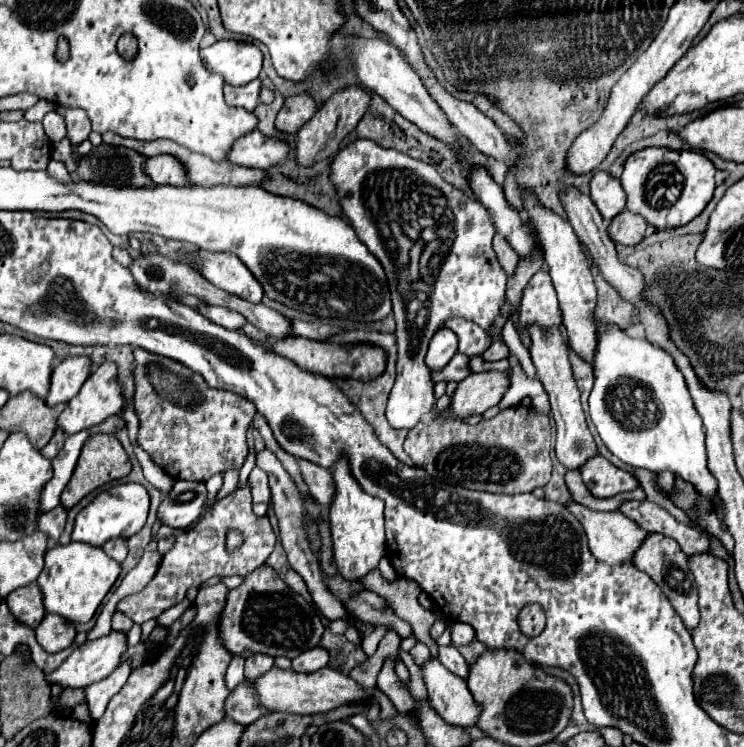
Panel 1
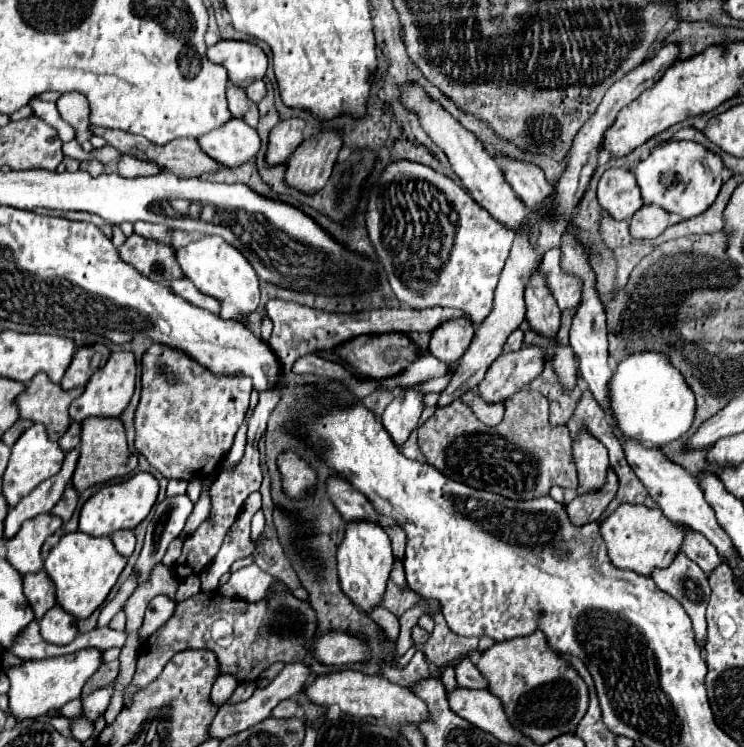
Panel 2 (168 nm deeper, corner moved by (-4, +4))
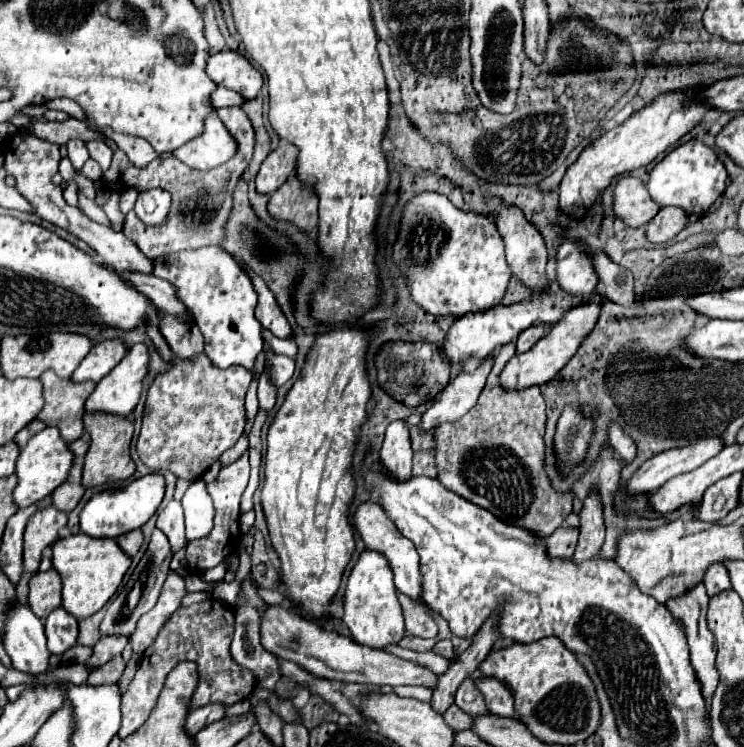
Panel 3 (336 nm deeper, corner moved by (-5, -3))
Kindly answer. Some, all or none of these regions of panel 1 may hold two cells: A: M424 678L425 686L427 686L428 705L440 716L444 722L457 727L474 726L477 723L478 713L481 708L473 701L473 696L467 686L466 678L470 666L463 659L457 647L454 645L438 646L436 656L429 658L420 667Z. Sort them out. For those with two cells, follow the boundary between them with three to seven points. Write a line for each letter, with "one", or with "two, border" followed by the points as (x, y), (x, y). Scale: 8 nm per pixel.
A: two, border (436, 656), (447, 669), (465, 679)

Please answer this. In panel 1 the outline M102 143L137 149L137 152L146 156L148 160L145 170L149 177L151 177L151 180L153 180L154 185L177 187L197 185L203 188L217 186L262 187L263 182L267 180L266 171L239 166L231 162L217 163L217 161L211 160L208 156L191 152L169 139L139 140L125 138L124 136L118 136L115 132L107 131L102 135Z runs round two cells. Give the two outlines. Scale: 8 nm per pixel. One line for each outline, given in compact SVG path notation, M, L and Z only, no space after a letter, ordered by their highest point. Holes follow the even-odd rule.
M107 131L102 135L102 143L137 149L137 152L140 152L140 154L143 154L143 156L146 156L148 159L156 154L171 154L172 156L175 156L176 159L180 160L180 162L185 164L190 185L197 185L198 187L262 187L263 182L267 180L266 171L256 168L247 168L246 166L239 166L237 164L232 164L231 162L217 163L217 161L211 160L208 156L191 152L187 148L173 143L173 141L169 139L139 140L134 138L125 138L124 136L118 136L115 132Z
M156 154L145 165L154 185L186 187L190 185L185 164L171 154Z

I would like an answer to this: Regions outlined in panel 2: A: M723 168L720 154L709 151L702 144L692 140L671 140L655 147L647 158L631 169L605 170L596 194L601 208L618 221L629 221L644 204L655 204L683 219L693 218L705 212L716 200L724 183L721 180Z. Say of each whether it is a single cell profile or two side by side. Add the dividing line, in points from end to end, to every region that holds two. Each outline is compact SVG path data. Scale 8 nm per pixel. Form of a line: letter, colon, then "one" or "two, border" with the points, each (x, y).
A: two, border (633, 168), (633, 174), (644, 203)

